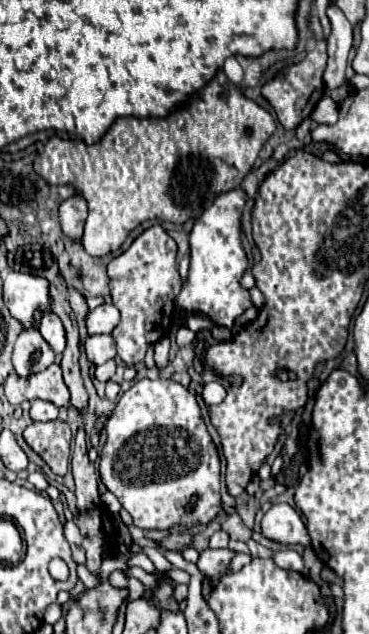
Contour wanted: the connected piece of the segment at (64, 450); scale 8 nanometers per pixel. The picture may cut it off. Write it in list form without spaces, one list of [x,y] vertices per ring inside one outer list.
[[[54,419],[54,421],[38,421],[26,427],[24,431],[26,443],[48,463],[48,467],[64,477],[68,471],[70,461],[70,427],[66,421]]]

